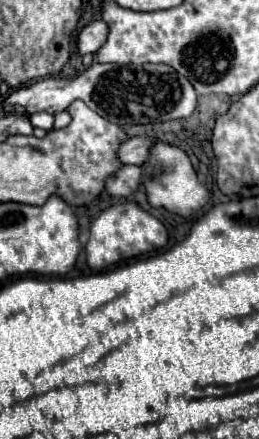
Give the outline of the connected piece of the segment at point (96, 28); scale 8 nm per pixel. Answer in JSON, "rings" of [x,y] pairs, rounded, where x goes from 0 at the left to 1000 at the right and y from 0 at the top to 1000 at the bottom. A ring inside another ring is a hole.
{"rings":[[[351,48],[344,57],[328,57],[320,71],[305,75],[305,89],[297,89],[305,121],[313,125],[367,121],[405,98],[413,75],[421,75],[421,62],[405,57],[405,48]]]}

